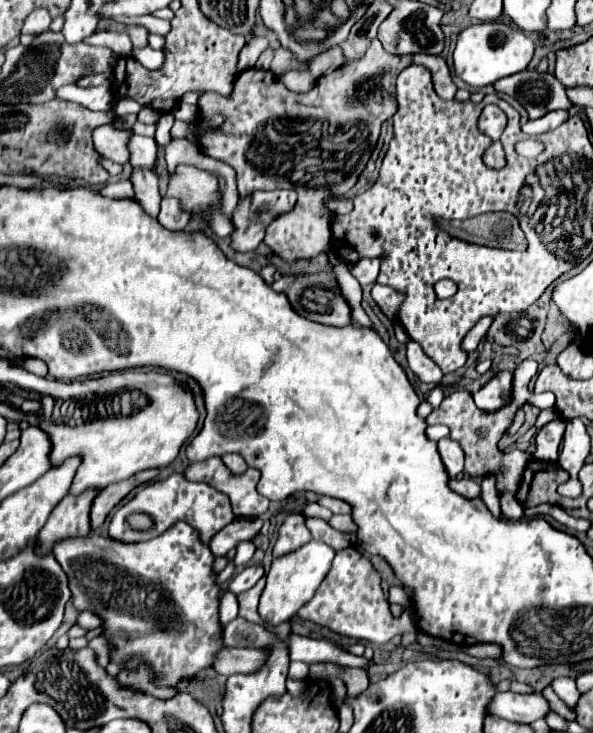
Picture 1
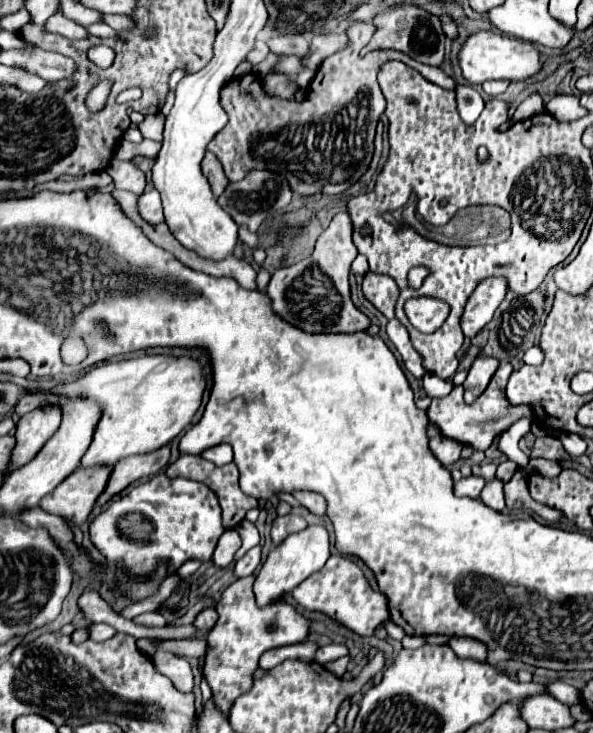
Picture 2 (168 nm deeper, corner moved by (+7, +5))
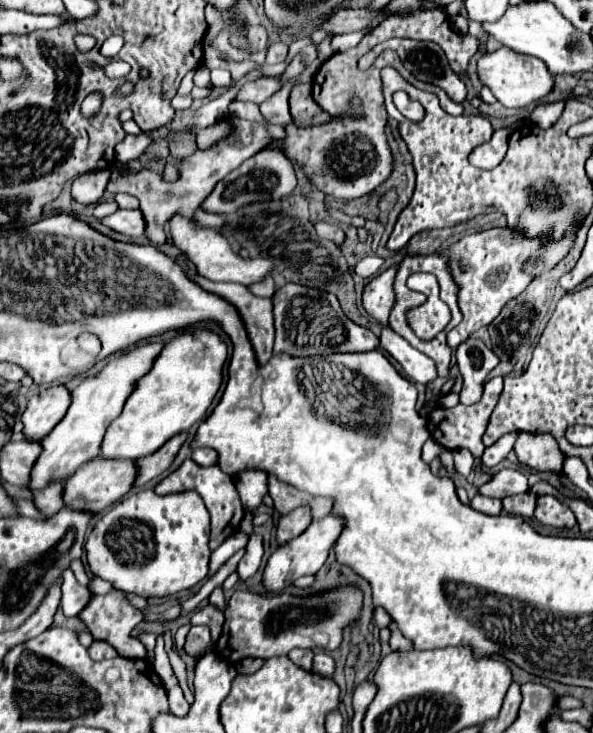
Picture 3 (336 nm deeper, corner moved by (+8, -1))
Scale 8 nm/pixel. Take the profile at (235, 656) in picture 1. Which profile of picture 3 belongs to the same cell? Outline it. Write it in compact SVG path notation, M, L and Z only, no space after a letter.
M111 592L111 594L105 594L105 596L95 596L95 598L79 612L79 616L81 616L81 620L87 624L87 630L93 634L93 638L105 640L105 642L113 644L115 650L117 650L121 656L147 658L147 648L145 648L145 644L131 636L133 620L143 620L143 614L141 614L141 610L137 610L135 606L131 606L131 602L129 602L121 592Z

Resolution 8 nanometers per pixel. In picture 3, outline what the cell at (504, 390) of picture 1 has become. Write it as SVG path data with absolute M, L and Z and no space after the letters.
M469 338L465 340L457 352L457 366L463 376L463 390L461 390L461 404L475 404L483 396L483 384L489 372L499 364L493 350L489 350L481 340Z

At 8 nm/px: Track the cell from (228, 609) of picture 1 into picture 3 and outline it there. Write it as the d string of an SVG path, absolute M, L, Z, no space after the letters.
M191 626L189 634L187 634L187 642L185 642L185 652L191 658L199 658L201 654L207 652L211 644L211 634L207 626Z

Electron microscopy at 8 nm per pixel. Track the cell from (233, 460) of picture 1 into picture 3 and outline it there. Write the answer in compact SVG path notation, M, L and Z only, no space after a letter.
M201 448L201 450L195 450L191 458L201 466L213 466L213 464L217 464L219 454L213 448Z

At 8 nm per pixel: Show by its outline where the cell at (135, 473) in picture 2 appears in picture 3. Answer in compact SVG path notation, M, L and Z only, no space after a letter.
M187 434L181 436L173 436L173 440L169 440L169 444L165 444L165 448L161 448L161 452L153 452L153 456L145 456L145 460L135 460L137 464L137 484L143 486L149 480L153 480L155 476L161 476L173 462L173 458L177 456L181 444L185 442Z

